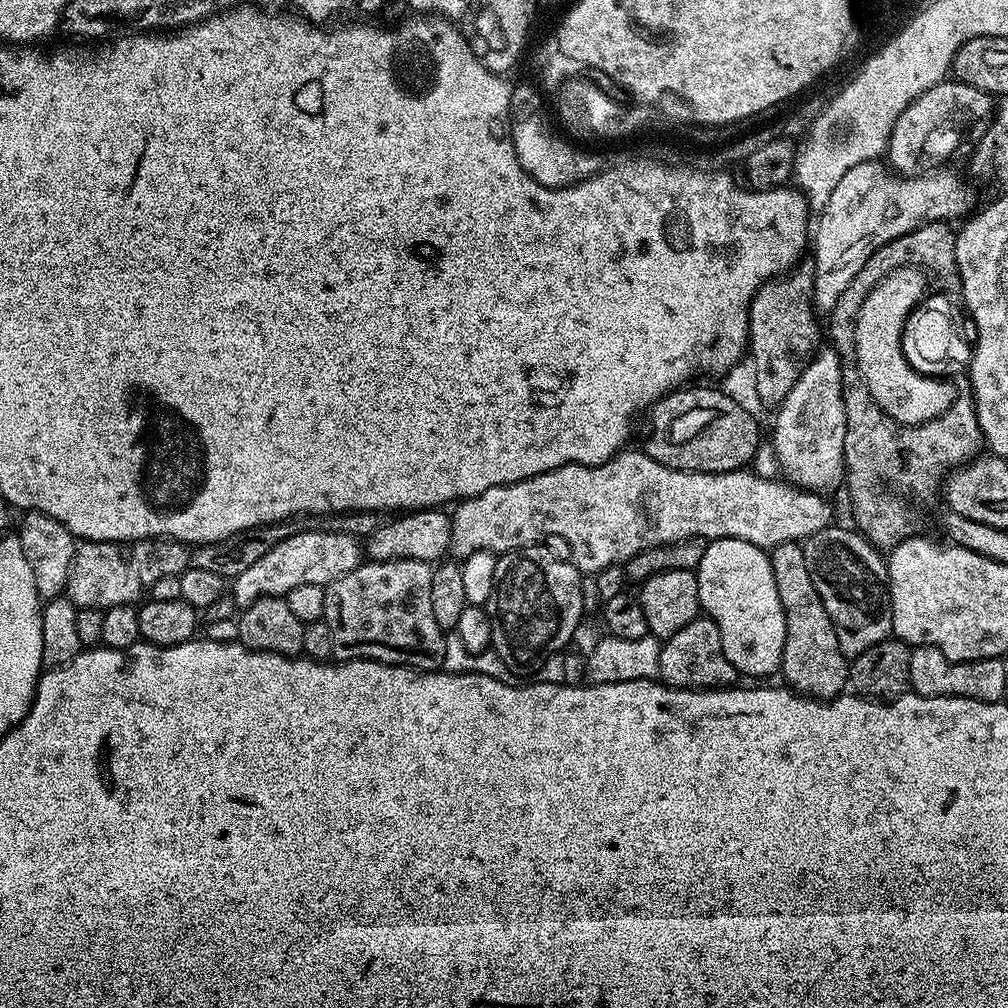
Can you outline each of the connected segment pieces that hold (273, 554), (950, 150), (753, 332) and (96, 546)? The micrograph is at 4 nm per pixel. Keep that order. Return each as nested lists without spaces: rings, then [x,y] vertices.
[[[304,532],[294,534],[277,545],[238,574],[230,584],[230,596],[237,605],[253,604],[263,596],[287,597],[294,586],[323,584],[344,576],[362,562],[362,544],[355,536],[346,533]]]
[[[959,82],[935,84],[917,100],[910,102],[910,106],[902,110],[898,122],[894,122],[886,153],[891,171],[903,177],[918,176],[947,165],[944,163],[959,150],[968,127],[978,123],[980,119],[983,121],[993,108],[993,97],[974,86]]]
[[[801,259],[791,272],[764,281],[748,307],[752,380],[756,383],[756,396],[764,404],[779,406],[821,347],[822,324],[816,321],[818,312],[812,303],[815,269],[815,259]]]
[[[167,538],[154,540],[90,540],[76,549],[66,595],[79,608],[113,608],[123,604],[136,604],[140,595],[147,593],[158,578],[179,576],[190,564],[189,545]]]

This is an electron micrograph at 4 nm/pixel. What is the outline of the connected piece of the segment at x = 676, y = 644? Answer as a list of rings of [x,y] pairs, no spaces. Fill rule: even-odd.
[[[701,614],[690,626],[682,626],[660,645],[659,679],[670,688],[727,688],[735,685],[738,673],[730,666],[730,658],[722,654],[722,634],[715,619]]]

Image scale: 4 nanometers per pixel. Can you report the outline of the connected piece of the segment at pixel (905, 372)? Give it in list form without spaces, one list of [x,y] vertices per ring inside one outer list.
[[[898,272],[886,280],[872,294],[866,310],[862,310],[858,334],[852,340],[852,352],[848,352],[848,356],[852,356],[852,368],[856,368],[856,380],[860,380],[860,388],[864,388],[864,396],[868,396],[868,404],[872,404],[888,424],[896,424],[896,428],[920,427],[932,421],[937,417],[934,396],[950,396],[955,388],[949,381],[920,374],[903,356],[904,323],[900,318],[907,319],[915,306],[922,302],[918,296],[920,290],[922,278],[916,272]]]

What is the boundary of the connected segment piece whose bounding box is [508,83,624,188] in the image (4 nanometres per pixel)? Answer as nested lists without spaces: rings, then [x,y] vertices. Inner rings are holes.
[[[516,84],[510,96],[510,110],[508,111],[509,118],[509,132],[511,134],[511,142],[514,146],[515,156],[518,158],[519,165],[536,182],[544,185],[547,188],[569,188],[580,181],[588,180],[589,177],[596,174],[598,168],[598,158],[601,153],[608,158],[614,158],[614,164],[618,158],[622,158],[624,150],[618,146],[612,146],[602,151],[590,150],[588,153],[584,150],[574,148],[566,139],[562,138],[551,126],[548,116],[546,114],[546,100],[537,85],[530,84]]]

